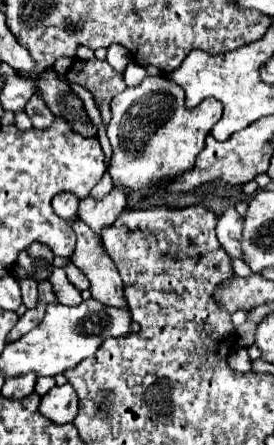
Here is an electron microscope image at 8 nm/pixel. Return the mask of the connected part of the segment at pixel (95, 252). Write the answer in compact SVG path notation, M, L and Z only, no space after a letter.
M82 220L72 222L76 232L76 250L72 254L72 264L78 266L84 276L90 280L90 294L94 300L106 306L126 306L122 278L106 254L98 234L90 230Z

